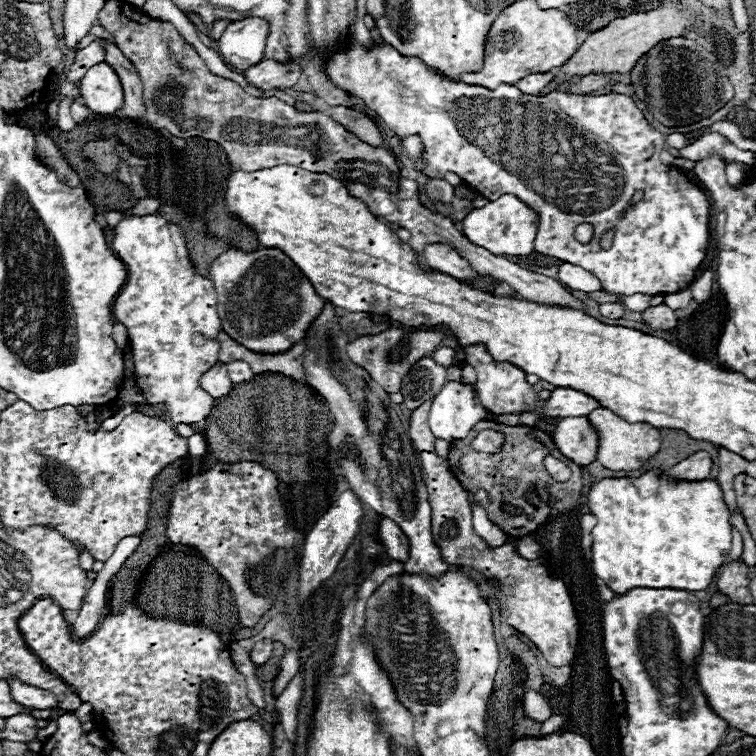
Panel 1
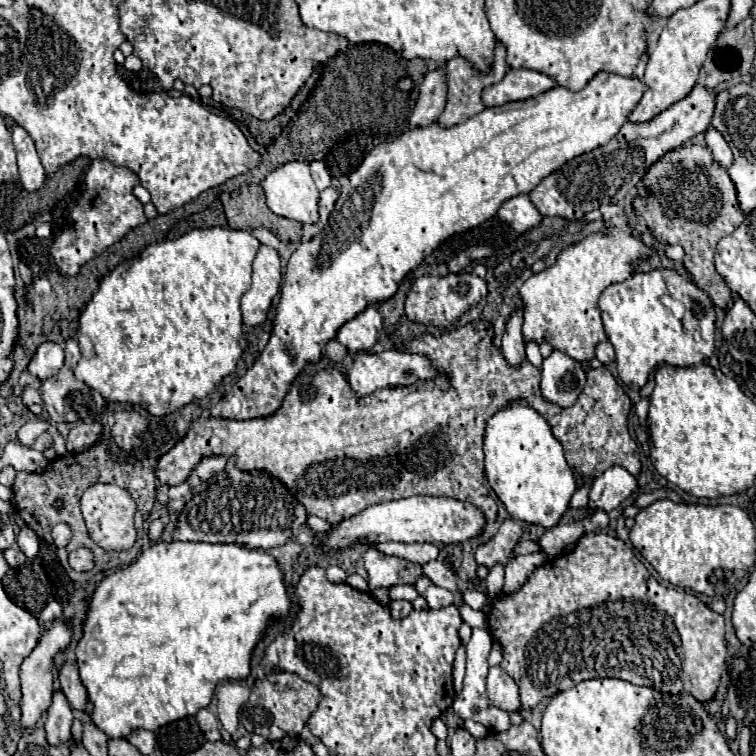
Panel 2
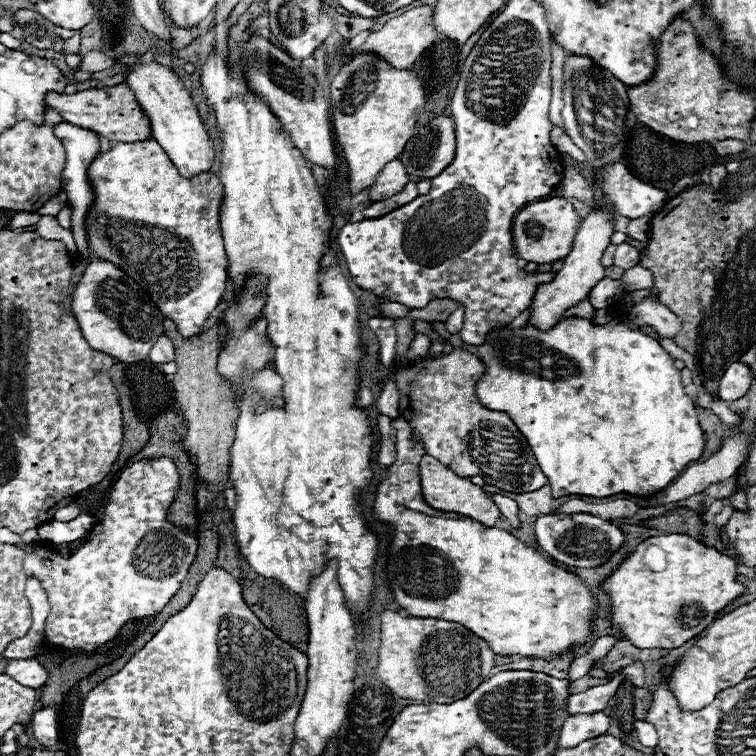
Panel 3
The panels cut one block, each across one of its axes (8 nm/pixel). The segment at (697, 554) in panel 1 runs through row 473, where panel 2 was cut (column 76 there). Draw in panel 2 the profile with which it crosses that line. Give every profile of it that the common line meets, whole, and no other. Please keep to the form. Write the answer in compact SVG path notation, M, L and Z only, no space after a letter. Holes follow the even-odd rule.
M158 542L158 544L152 544L148 550L144 550L140 554L140 558L134 564L124 566L118 572L106 576L92 596L90 612L84 622L84 636L76 646L80 678L82 678L84 686L88 688L90 700L94 702L92 722L110 738L128 738L134 728L158 730L164 724L198 714L198 710L202 710L210 704L218 684L228 682L228 680L248 678L250 660L252 660L252 652L254 652L256 644L262 640L262 636L272 626L272 622L288 620L290 610L292 610L292 600L290 600L290 594L284 584L284 572L280 568L280 562L264 550L244 548L240 544L206 544L206 542L170 542L170 544Z

